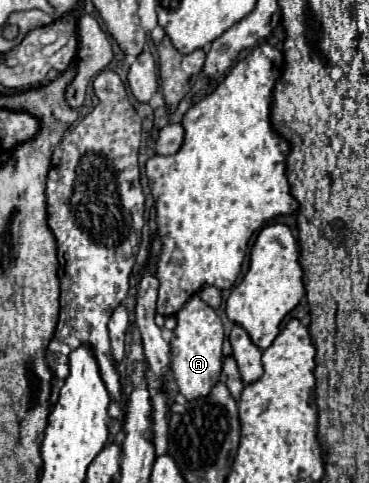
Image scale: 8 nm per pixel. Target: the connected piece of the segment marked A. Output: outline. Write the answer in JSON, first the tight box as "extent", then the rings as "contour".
{"extent":[170,295,224,401],"contour":[[[194,295],[186,307],[176,315],[176,329],[170,341],[172,349],[172,375],[180,393],[190,401],[206,397],[212,387],[218,383],[222,371],[222,343],[224,343],[224,325],[210,305],[206,305],[198,295]]]}

